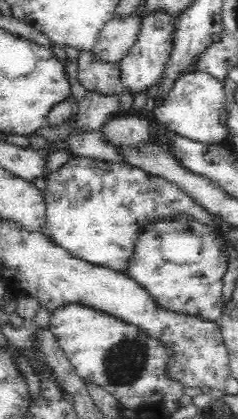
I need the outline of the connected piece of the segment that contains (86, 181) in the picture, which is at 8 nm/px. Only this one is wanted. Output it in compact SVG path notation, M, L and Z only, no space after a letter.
M72 156L55 172L47 174L46 183L47 190L42 192L46 204L46 217L40 231L52 240L53 244L70 252L71 256L97 267L123 272L133 252L133 240L137 238L137 232L143 230L143 224L157 222L163 217L172 217L181 211L191 215L191 219L199 223L215 225L221 231L213 215L191 199L181 186L127 163Z

